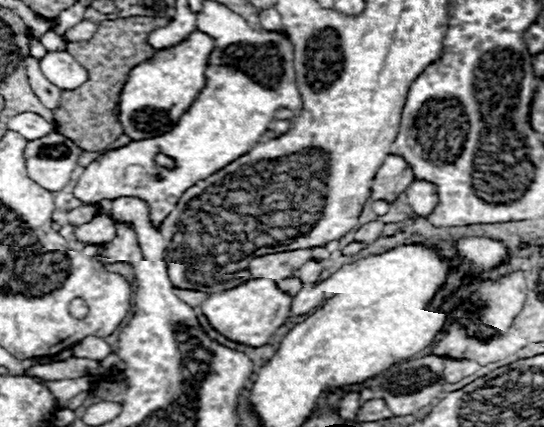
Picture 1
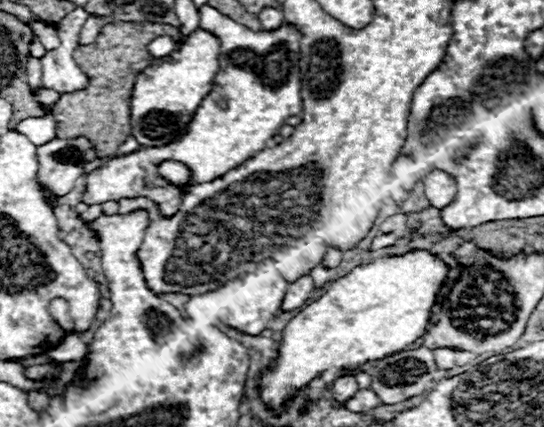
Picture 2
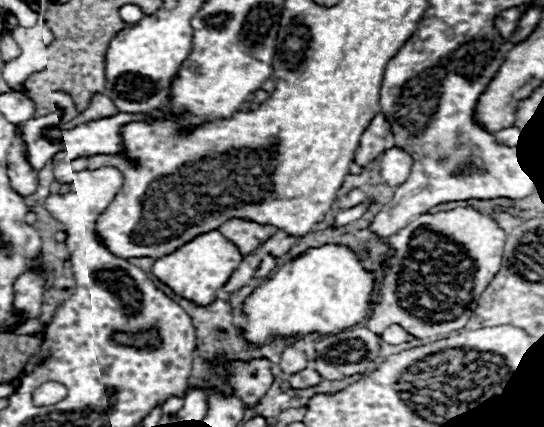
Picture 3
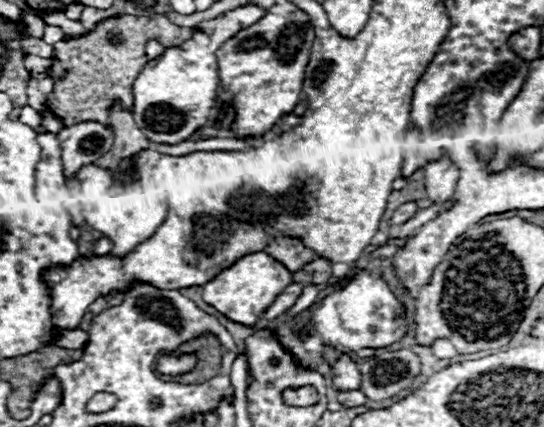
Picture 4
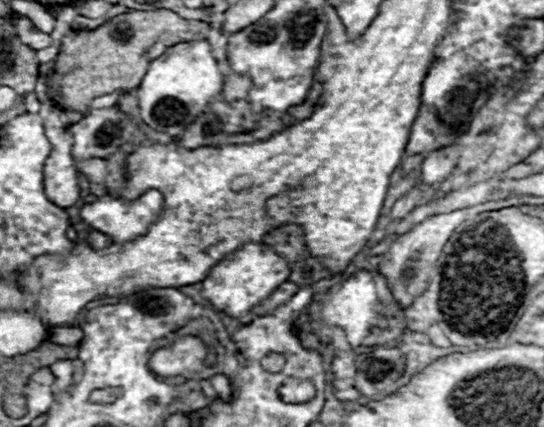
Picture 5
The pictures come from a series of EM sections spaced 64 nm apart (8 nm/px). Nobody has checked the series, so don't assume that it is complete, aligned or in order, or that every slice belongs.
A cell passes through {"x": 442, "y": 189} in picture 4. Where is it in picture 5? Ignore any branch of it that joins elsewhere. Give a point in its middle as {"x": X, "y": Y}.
{"x": 438, "y": 164}

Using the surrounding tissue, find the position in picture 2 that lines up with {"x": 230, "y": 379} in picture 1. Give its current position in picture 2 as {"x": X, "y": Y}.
{"x": 225, "y": 371}

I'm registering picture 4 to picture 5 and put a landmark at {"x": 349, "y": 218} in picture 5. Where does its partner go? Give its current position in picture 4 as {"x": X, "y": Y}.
{"x": 352, "y": 221}

